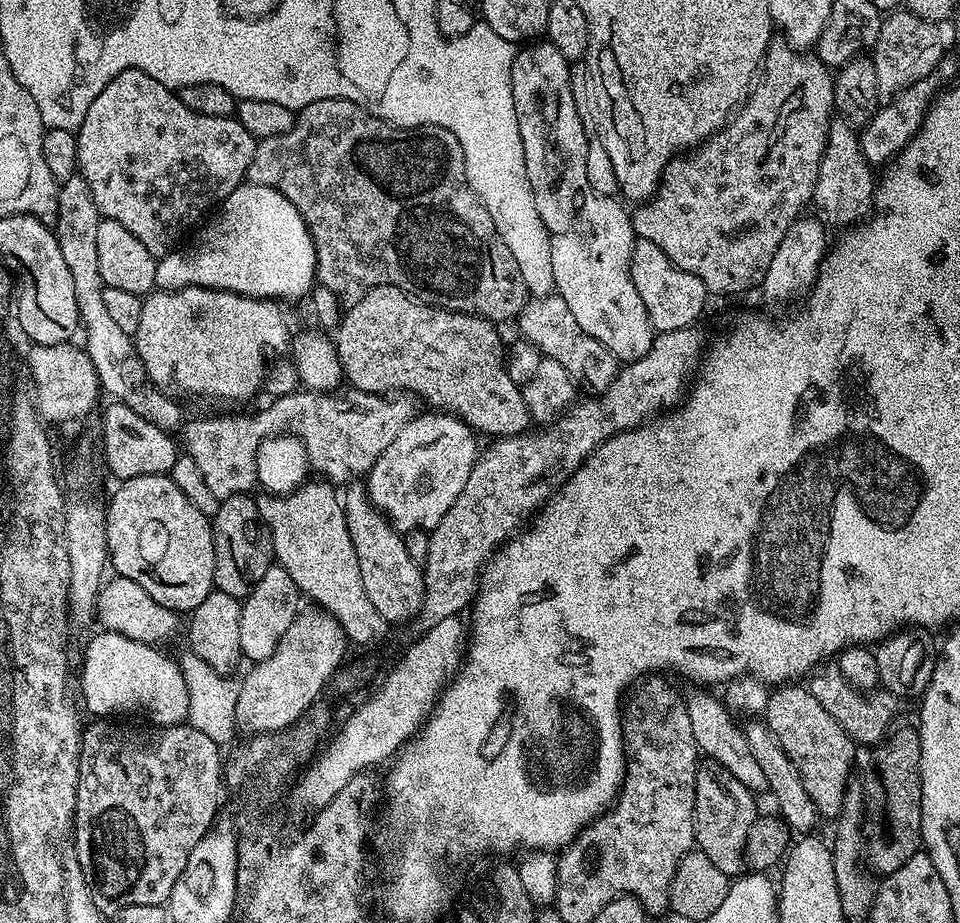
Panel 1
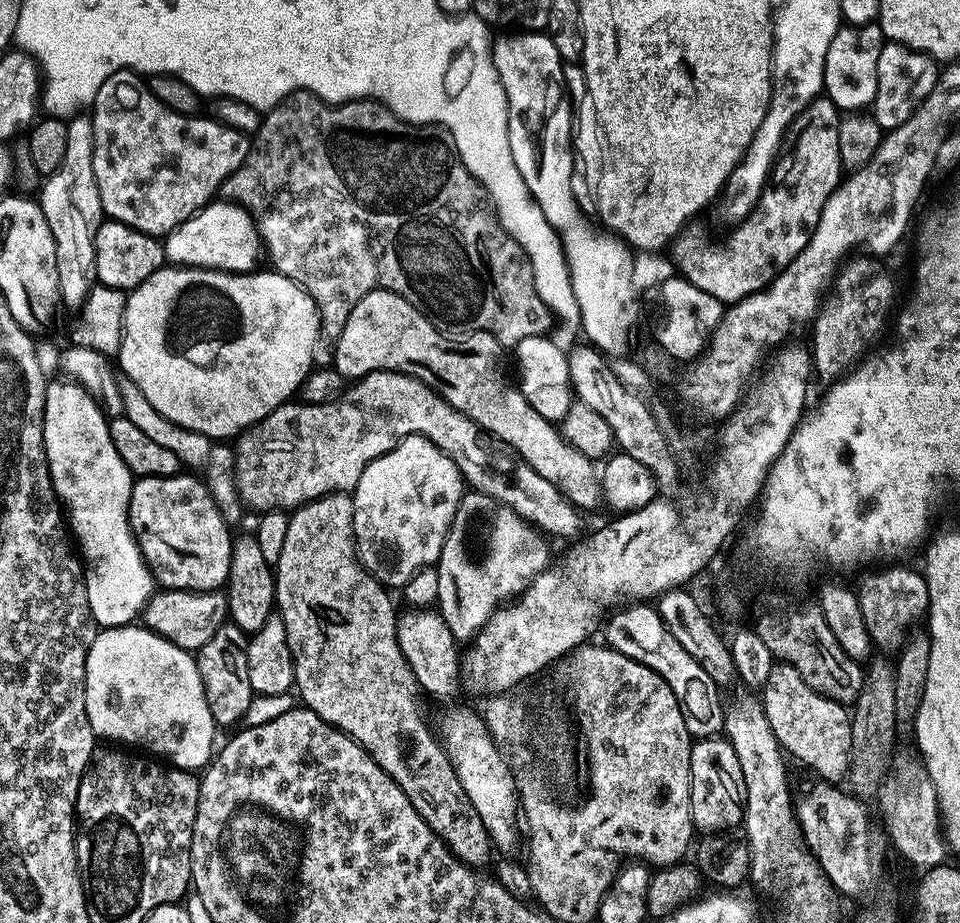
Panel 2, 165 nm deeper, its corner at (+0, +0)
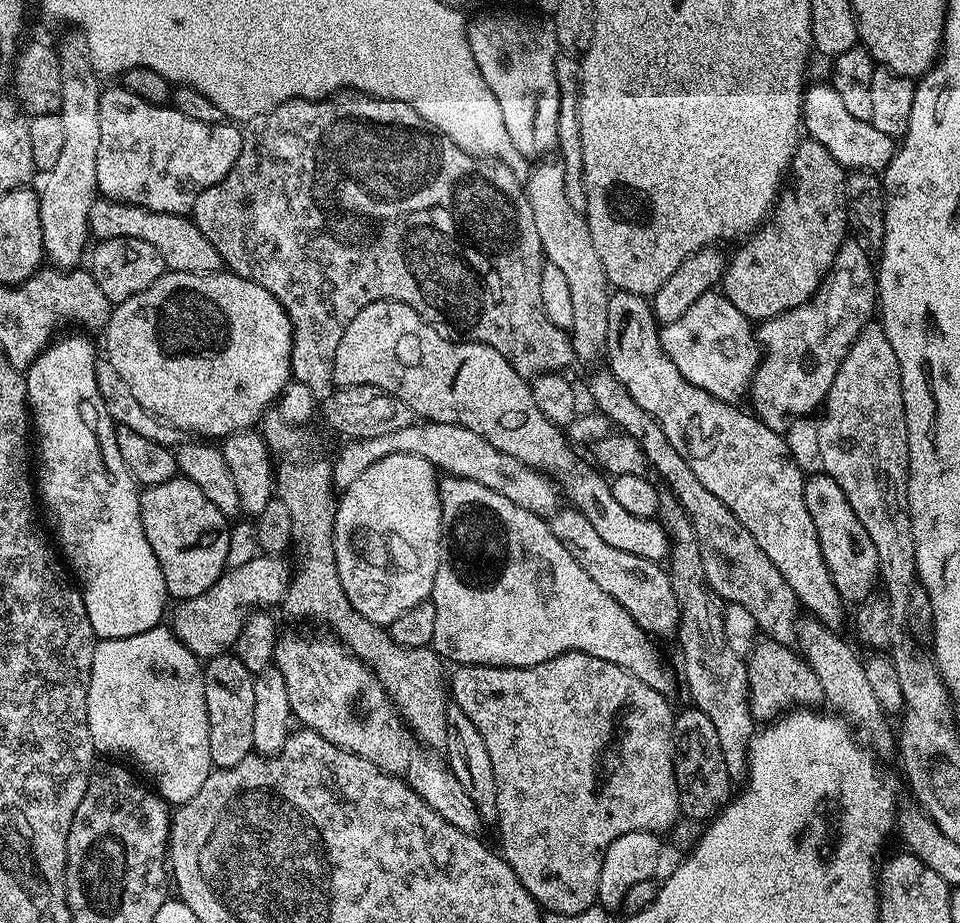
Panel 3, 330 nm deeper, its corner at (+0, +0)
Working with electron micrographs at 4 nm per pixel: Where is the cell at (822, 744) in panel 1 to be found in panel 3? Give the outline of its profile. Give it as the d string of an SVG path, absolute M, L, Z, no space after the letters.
M760 638L756 640L746 663L748 665L748 704L752 707L753 721L772 722L786 712L791 712L797 708L816 706L819 705L816 703L821 703L824 700L822 685L818 680L818 675L795 647L767 638Z

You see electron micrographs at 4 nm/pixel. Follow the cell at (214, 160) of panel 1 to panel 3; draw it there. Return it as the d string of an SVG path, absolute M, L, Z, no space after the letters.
M123 86L101 91L98 123L99 195L175 216L191 213L198 194L226 178L244 137L235 123L197 122L171 106L146 102Z

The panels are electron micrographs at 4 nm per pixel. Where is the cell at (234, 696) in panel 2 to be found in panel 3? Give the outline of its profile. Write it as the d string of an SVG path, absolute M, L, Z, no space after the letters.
M235 654L213 656L203 665L204 697L210 730L210 758L213 769L233 768L254 749L254 673L246 670Z

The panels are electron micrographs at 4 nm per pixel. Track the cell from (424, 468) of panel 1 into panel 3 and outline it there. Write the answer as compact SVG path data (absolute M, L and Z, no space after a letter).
M390 454L370 466L358 482L343 489L332 523L336 570L346 598L370 622L389 626L404 612L427 601L432 594L440 561L440 486L437 469L414 454Z

